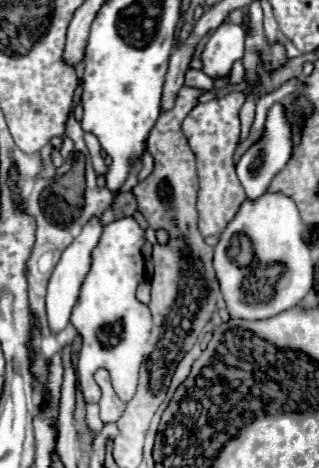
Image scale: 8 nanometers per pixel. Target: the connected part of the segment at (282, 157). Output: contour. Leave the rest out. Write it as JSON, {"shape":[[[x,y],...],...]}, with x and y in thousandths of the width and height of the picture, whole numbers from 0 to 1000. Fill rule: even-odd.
{"shape":[[[859,222],[840,235],[840,252],[834,252],[834,269],[828,269],[828,291],[784,312],[784,321],[759,333],[759,342],[740,355],[740,372],[746,372],[746,380],[752,380],[752,389],[759,389],[765,406],[771,406],[777,427],[803,427],[803,423],[815,423],[834,410],[846,385],[859,380],[865,368],[878,368],[897,355],[909,329],[915,329],[909,265],[897,261],[884,222]]]}

